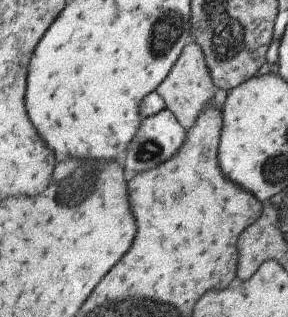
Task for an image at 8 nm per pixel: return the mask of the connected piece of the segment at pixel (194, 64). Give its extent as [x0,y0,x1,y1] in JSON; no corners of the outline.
[154,42,216,129]

